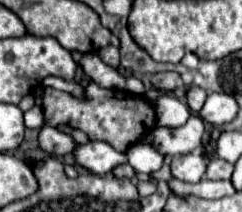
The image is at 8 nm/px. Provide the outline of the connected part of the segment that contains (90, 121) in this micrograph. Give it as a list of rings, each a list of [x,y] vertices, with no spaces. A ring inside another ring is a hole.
[[[89,83],[85,89],[85,97],[77,99],[67,91],[57,91],[53,87],[45,89],[43,95],[43,115],[45,123],[55,127],[59,123],[81,129],[91,141],[105,141],[115,151],[125,151],[129,145],[135,145],[143,135],[147,135],[155,127],[155,109],[149,101],[143,101],[139,95],[129,95],[119,89],[103,89],[97,83]],[[145,123],[145,129],[143,129]]]

